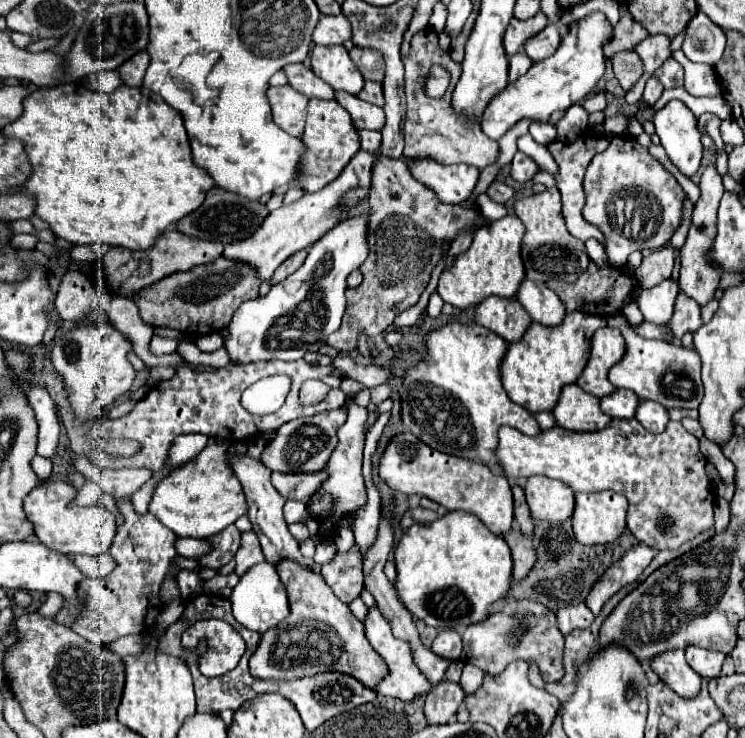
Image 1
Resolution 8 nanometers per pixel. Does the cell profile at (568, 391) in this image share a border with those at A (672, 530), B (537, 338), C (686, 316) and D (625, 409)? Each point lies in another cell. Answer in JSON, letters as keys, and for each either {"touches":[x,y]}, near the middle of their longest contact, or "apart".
{"A":{"touches":[586,431]},"B":{"touches":[560,393]},"C":"apart","D":{"touches":[603,410]}}

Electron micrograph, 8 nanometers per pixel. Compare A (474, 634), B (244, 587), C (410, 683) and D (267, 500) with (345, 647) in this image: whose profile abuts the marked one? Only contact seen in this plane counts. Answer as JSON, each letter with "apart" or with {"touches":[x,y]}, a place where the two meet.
{"A":"apart","B":{"touches":[287,600]},"C":{"touches":[377,653]},"D":{"touches":[296,564]}}

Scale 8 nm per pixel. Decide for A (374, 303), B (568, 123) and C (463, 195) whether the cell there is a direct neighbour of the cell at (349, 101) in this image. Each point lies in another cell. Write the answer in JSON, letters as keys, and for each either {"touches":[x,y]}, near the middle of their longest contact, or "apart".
{"A":{"touches":[369,129]},"B":"apart","C":"apart"}

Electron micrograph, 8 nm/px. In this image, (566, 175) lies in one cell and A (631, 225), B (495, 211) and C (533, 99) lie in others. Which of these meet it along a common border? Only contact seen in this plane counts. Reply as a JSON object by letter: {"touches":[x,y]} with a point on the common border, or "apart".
{"A":{"touches":[585,197]},"B":"apart","C":"apart"}

